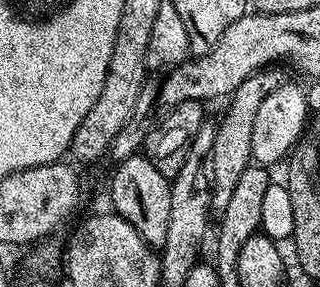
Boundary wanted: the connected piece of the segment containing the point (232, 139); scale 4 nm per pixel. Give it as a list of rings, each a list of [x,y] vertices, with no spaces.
[[[282,69],[258,70],[256,74],[249,76],[249,80],[244,80],[237,87],[226,103],[226,105],[228,104],[227,112],[221,124],[218,123],[216,127],[215,140],[209,159],[212,211],[223,211],[225,204],[229,204],[229,199],[233,196],[233,188],[237,188],[237,179],[241,177],[241,172],[245,172],[247,167],[252,165],[253,120],[256,119],[257,112],[265,101],[265,96],[269,96],[269,92],[273,92],[278,86],[284,85],[285,78],[279,70]]]

